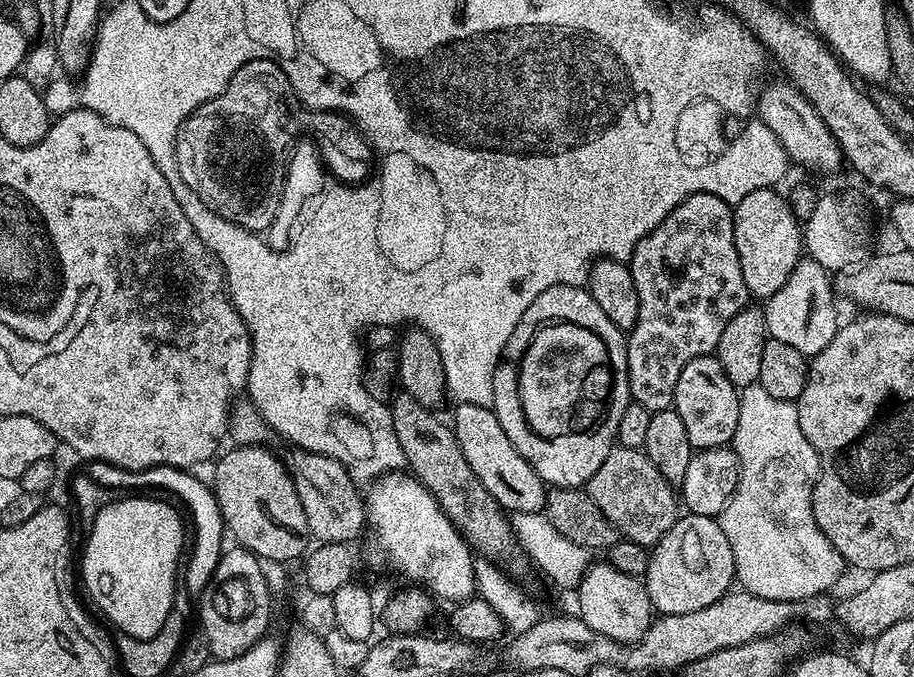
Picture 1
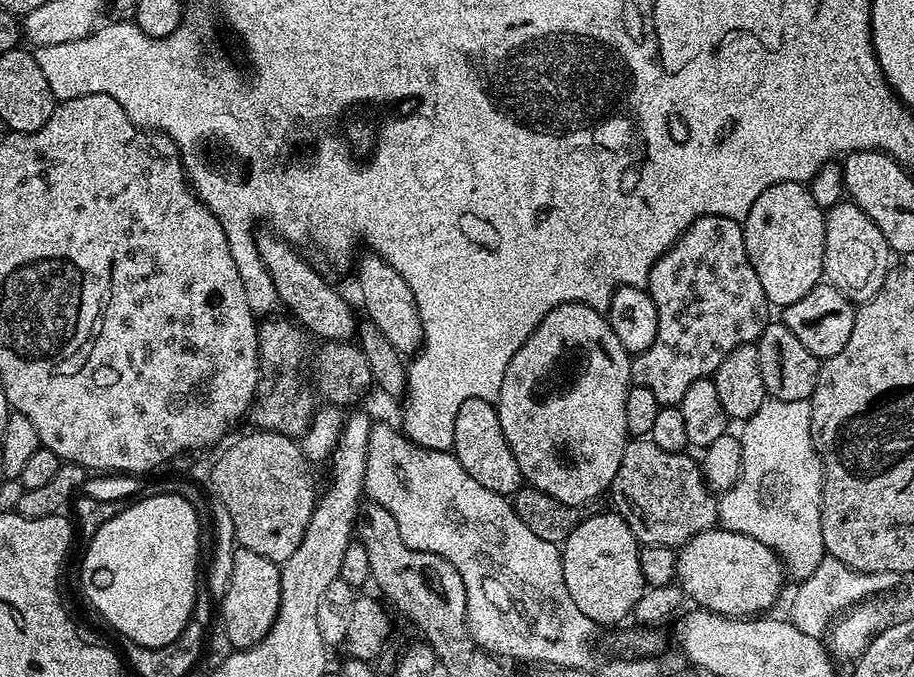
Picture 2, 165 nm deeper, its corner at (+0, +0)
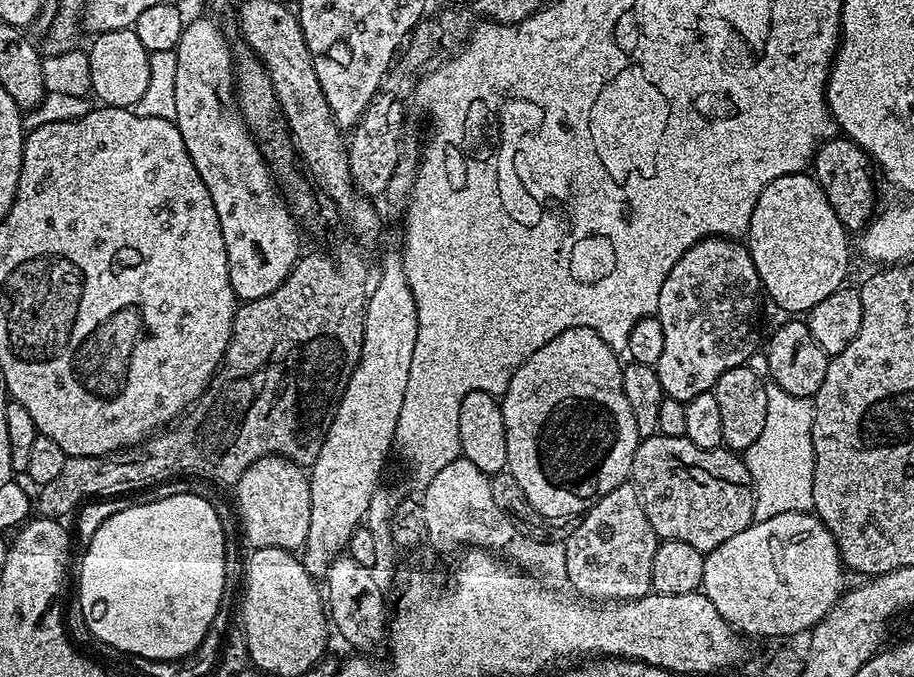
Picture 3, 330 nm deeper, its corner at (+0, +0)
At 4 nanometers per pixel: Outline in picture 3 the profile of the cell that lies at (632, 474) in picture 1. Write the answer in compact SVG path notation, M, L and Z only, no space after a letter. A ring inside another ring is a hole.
M645 436L636 447L630 480L635 484L646 518L650 518L650 526L654 526L654 534L660 540L686 542L694 546L694 550L706 554L734 538L734 534L742 534L742 530L754 522L756 491L752 489L750 470L743 459L727 447L694 446L687 436Z

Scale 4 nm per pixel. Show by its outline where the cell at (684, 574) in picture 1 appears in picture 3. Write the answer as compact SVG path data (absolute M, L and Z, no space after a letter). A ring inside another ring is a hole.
M787 512L786 514L774 514L774 518L756 520L746 530L742 530L742 534L734 534L734 538L729 538L727 542L722 542L722 546L718 546L706 553L704 569L702 570L702 591L705 596L710 598L710 602L714 602L718 614L722 614L722 618L745 637L796 636L799 632L805 631L804 633L807 633L815 628L816 623L835 606L836 601L840 599L846 588L844 575L846 575L846 569L840 559L838 546L830 534L830 530L826 530L826 526L821 522L819 516L812 512Z

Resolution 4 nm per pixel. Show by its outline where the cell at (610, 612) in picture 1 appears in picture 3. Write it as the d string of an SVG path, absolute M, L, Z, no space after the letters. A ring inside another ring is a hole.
M631 482L618 485L606 498L598 501L583 516L575 521L576 529L563 541L566 550L567 583L572 584L571 591L577 597L587 598L593 602L623 602L637 600L652 592L650 569L654 567L654 550L658 538L654 534L654 526L650 526L650 518L646 518L646 510L642 508L636 486Z

